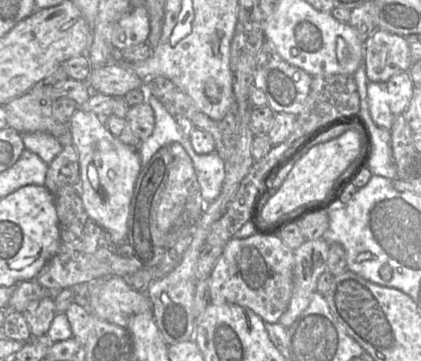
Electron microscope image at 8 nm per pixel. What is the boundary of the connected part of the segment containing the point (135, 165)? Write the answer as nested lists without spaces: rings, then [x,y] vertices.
[[[78,109],[68,126],[71,142],[79,156],[84,208],[96,223],[110,232],[114,243],[120,246],[127,235],[131,199],[142,163],[138,147],[122,143],[109,131],[103,119],[92,112]]]

